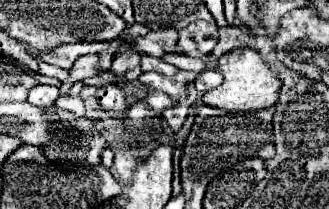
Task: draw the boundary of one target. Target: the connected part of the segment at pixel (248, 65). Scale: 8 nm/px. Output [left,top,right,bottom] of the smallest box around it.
[202,47,282,113]

